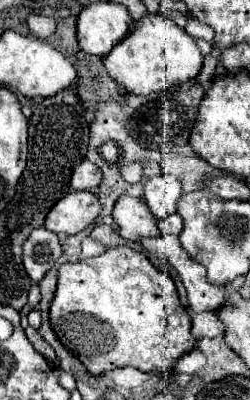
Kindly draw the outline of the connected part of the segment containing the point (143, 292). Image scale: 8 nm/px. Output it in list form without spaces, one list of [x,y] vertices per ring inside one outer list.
[[[128,246],[108,248],[100,256],[74,264],[62,264],[58,270],[58,290],[50,306],[50,322],[60,342],[74,352],[74,356],[78,356],[94,376],[124,366],[170,376],[174,372],[176,360],[192,352],[196,346],[196,338],[190,332],[192,320],[186,308],[180,304],[174,280],[166,272],[158,270],[142,252],[136,252]]]

